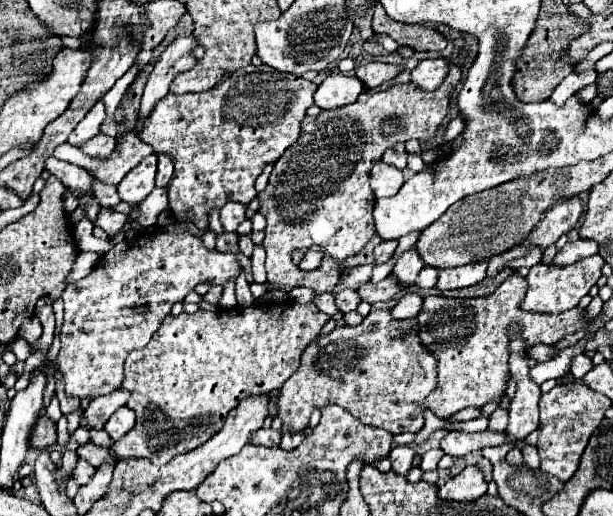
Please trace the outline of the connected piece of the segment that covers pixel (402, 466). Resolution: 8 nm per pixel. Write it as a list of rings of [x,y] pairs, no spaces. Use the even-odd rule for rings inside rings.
[[[393,448],[391,454],[391,464],[393,464],[393,470],[399,472],[401,476],[405,476],[411,468],[413,468],[413,458],[415,458],[415,450],[405,450],[405,448]]]

